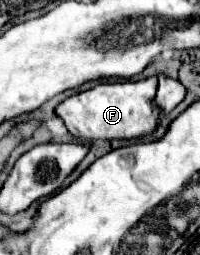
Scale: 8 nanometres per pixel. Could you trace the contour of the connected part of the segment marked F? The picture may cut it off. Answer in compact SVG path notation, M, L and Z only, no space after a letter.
M157 76L145 80L127 80L127 82L103 82L87 92L79 92L63 100L55 112L65 122L67 130L81 140L133 140L143 138L161 122L161 108L155 104Z

